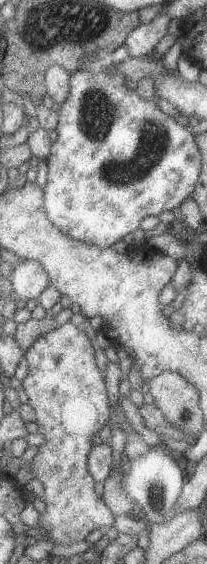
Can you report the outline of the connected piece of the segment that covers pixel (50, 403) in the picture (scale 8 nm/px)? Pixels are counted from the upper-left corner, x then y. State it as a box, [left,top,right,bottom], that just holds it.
[22,322,115,545]

